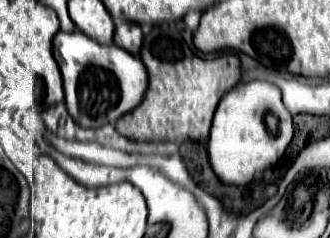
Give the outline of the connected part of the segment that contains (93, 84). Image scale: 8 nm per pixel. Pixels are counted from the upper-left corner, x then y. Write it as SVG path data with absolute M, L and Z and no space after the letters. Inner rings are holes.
M79 30L59 32L53 40L53 56L63 74L65 104L71 118L81 128L99 128L115 124L121 114L127 114L141 102L147 90L147 70L143 62L113 46L103 46Z

